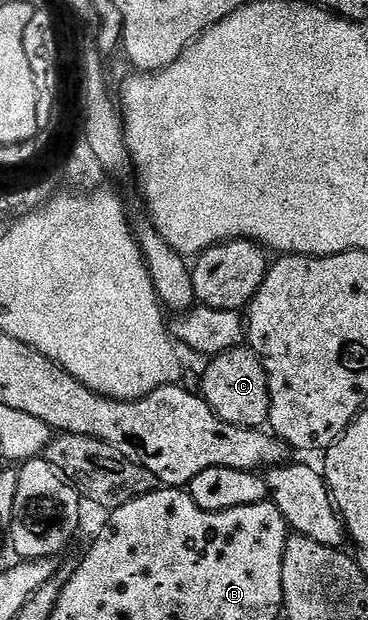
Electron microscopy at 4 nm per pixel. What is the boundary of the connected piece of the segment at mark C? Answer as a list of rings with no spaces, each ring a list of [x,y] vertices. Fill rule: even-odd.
[[[241,346],[211,357],[207,361],[208,369],[204,372],[204,381],[199,391],[218,418],[243,428],[263,429],[268,424],[270,414],[270,390],[268,389],[268,371],[256,353],[247,346]]]

